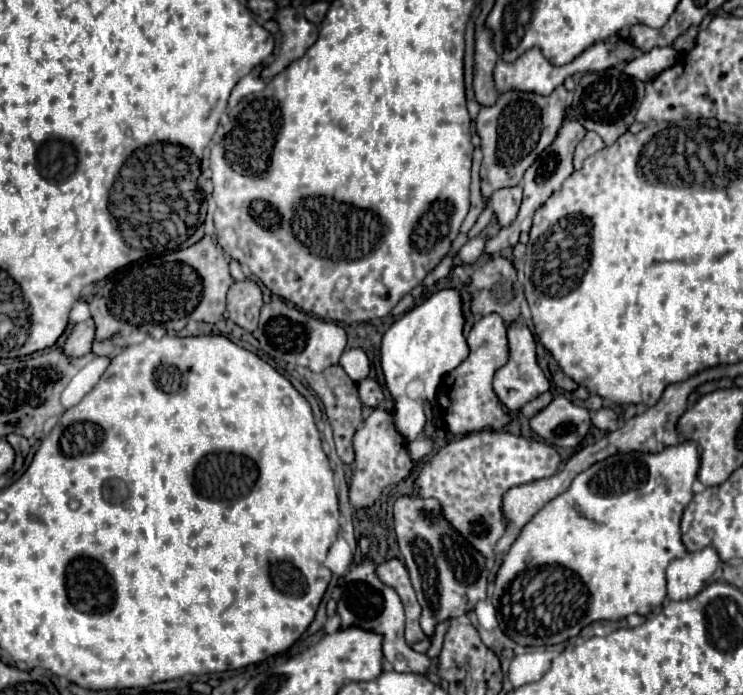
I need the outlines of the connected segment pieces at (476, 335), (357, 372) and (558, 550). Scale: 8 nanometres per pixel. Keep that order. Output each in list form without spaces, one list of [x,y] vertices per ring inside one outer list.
[[[498,314],[482,316],[468,334],[470,354],[468,358],[454,368],[438,386],[438,404],[448,426],[448,432],[454,436],[464,436],[484,428],[500,430],[512,422],[508,410],[500,404],[496,392],[492,390],[494,372],[508,362],[508,340],[506,326]]]
[[[348,348],[344,350],[344,354],[340,356],[340,366],[346,370],[346,374],[354,380],[360,382],[368,376],[370,372],[370,362],[368,356],[362,348]]]
[[[682,442],[678,446],[664,448],[658,454],[632,452],[632,454],[610,456],[610,458],[606,458],[602,462],[596,462],[594,466],[584,470],[582,474],[578,474],[564,494],[550,500],[542,510],[538,510],[534,514],[534,518],[522,528],[516,542],[512,544],[512,548],[508,550],[508,554],[502,560],[502,566],[500,566],[498,576],[496,576],[494,594],[492,594],[492,604],[496,606],[496,612],[498,612],[500,630],[520,646],[550,646],[550,644],[560,644],[560,642],[566,642],[568,638],[578,636],[578,632],[584,626],[588,626],[588,624],[592,624],[596,620],[622,620],[628,614],[648,616],[666,598],[664,574],[666,574],[668,562],[672,562],[672,558],[682,558],[686,554],[686,548],[684,548],[684,544],[680,540],[680,518],[682,518],[684,508],[688,506],[688,502],[694,496],[692,484],[696,480],[698,468],[700,468],[700,456],[698,456],[696,444]]]

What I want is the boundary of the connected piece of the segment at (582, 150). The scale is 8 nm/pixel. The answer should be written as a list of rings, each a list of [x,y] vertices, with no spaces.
[[[588,132],[586,136],[584,136],[584,140],[576,146],[576,156],[574,156],[574,168],[576,170],[580,170],[582,168],[582,162],[588,158],[588,156],[592,156],[594,152],[598,152],[598,150],[602,150],[604,148],[604,142],[602,142],[602,138],[598,136],[598,134],[592,134],[592,132]]]

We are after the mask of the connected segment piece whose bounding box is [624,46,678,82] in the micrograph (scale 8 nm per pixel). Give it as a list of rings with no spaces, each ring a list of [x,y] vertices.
[[[672,46],[652,48],[650,52],[644,52],[632,62],[628,62],[624,72],[634,78],[640,78],[642,82],[652,82],[652,78],[656,78],[662,70],[674,66],[676,62],[678,62],[678,52]]]

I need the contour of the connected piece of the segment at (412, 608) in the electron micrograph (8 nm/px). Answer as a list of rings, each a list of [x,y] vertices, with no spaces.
[[[392,558],[392,560],[383,563],[382,566],[378,566],[376,574],[384,584],[390,584],[398,592],[398,596],[402,598],[402,604],[406,610],[406,642],[410,646],[420,642],[424,638],[424,632],[420,630],[420,624],[418,624],[420,604],[416,602],[416,594],[414,594],[414,588],[410,584],[406,566],[400,560]]]

